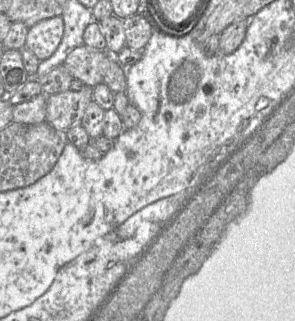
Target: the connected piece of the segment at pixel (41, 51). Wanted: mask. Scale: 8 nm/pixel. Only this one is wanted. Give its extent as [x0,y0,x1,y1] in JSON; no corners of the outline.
[24,16,63,61]

